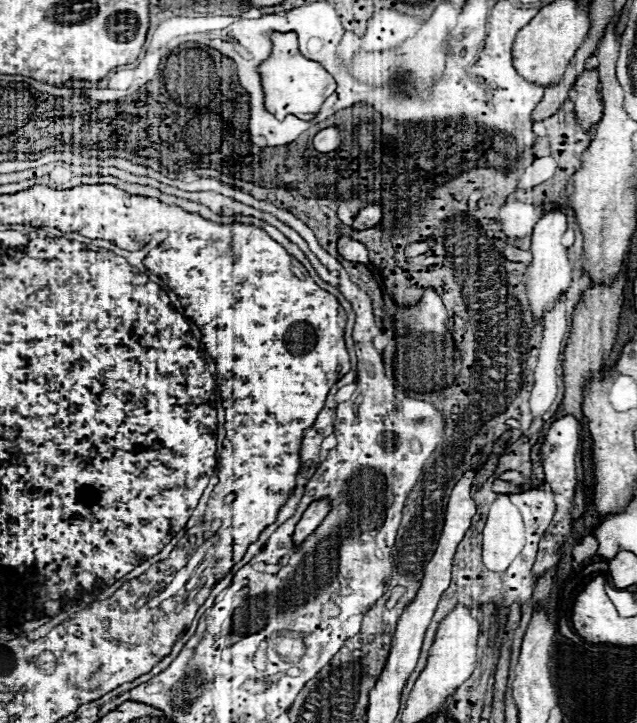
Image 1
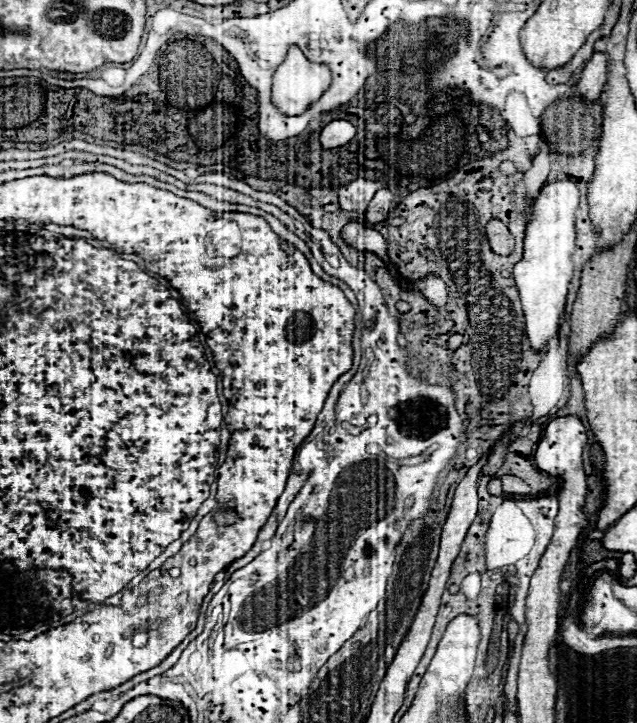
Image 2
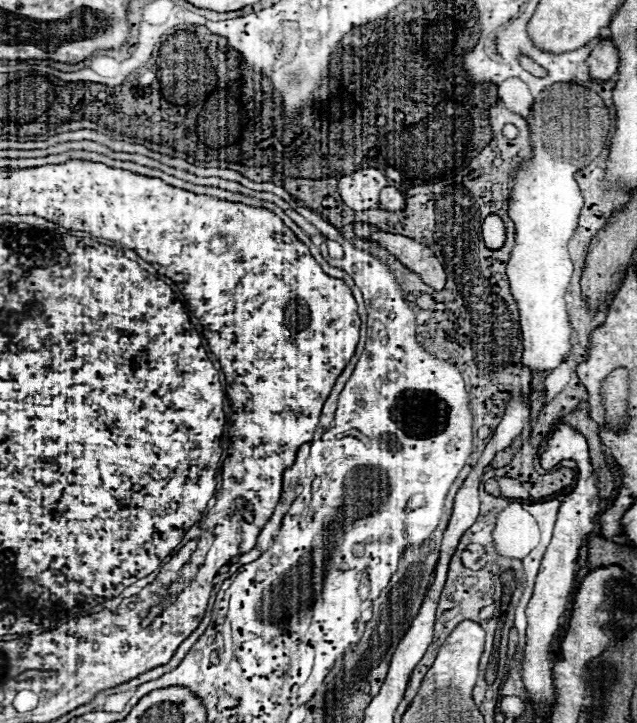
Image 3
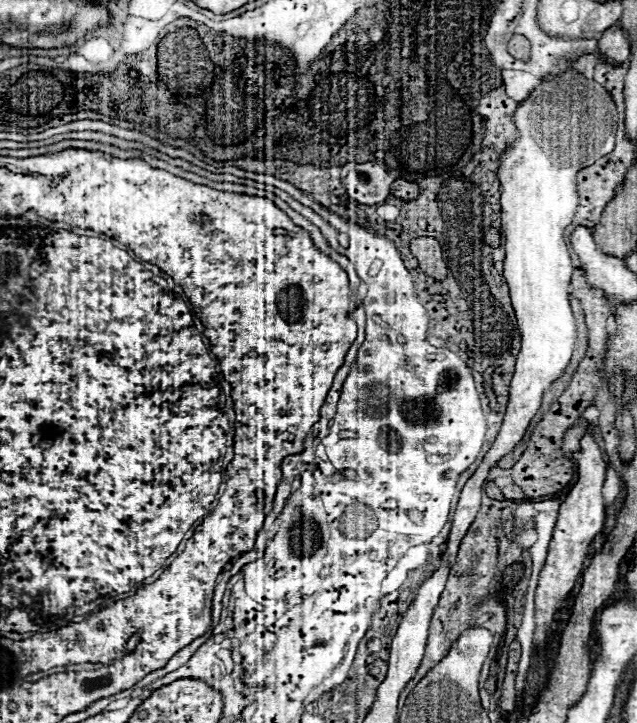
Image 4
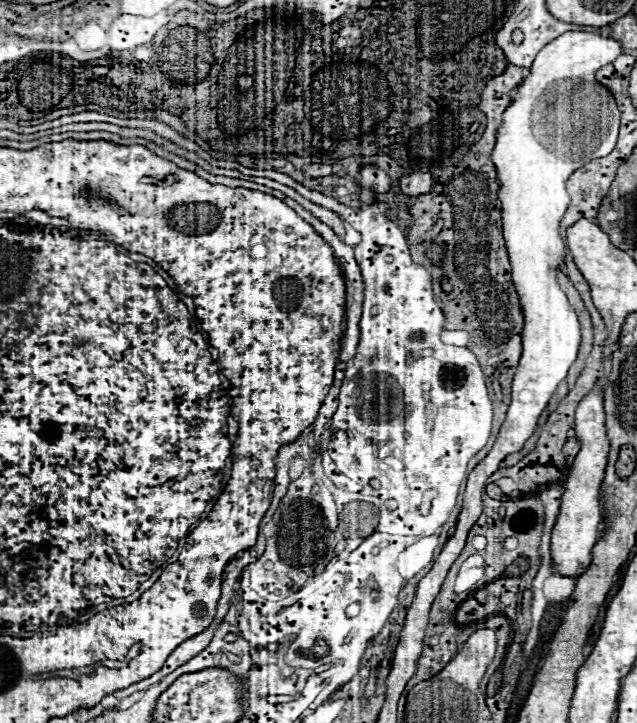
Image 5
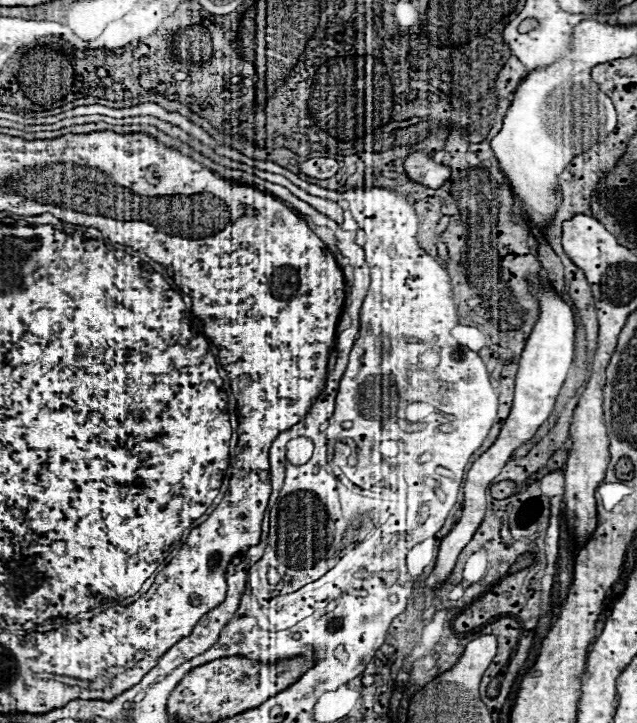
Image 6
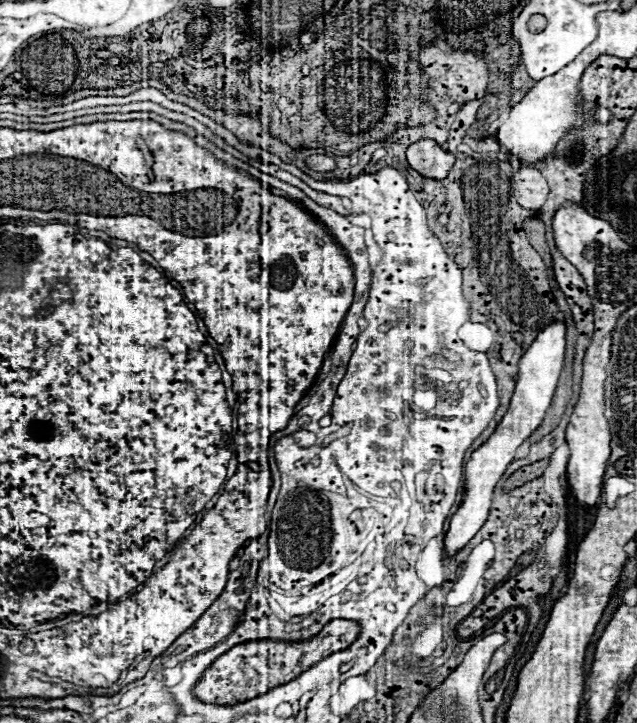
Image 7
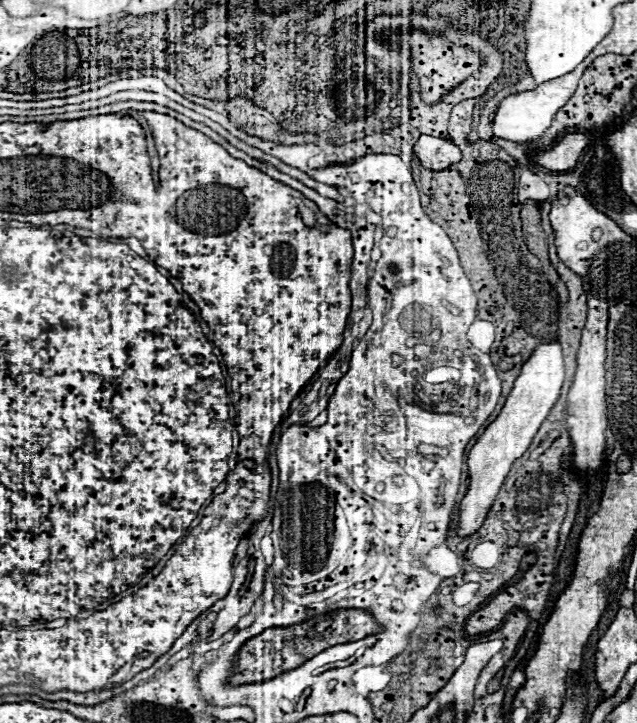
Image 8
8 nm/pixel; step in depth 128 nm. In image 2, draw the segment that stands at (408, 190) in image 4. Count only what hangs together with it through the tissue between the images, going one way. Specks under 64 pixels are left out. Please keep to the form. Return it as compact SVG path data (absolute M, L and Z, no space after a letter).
M388 188L378 190L376 196L372 198L368 210L366 210L366 222L368 224L376 224L376 222L386 220L390 210L392 210L392 200L394 200L394 194Z

